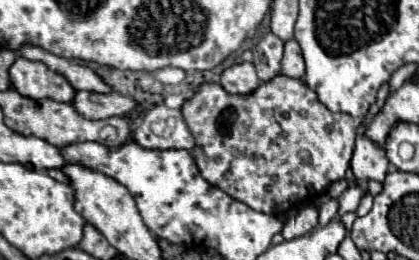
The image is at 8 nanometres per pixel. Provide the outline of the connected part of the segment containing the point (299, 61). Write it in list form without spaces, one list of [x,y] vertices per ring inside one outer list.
[[[290,39],[284,43],[282,73],[288,77],[296,77],[296,79],[302,79],[302,75],[304,75],[304,59],[302,59],[296,39]]]

